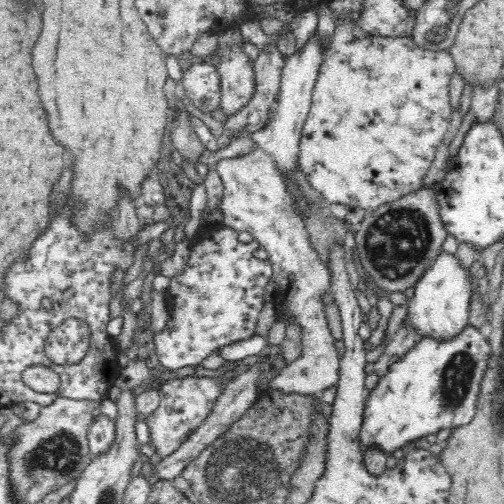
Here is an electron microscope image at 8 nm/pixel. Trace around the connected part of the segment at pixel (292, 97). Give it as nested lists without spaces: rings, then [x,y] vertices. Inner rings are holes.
[[[314,34],[308,38],[308,46],[302,46],[296,50],[296,54],[288,56],[284,60],[282,68],[282,78],[280,78],[280,100],[278,100],[278,110],[274,112],[270,126],[264,130],[258,130],[254,134],[248,134],[250,140],[254,140],[256,146],[260,146],[264,152],[268,152],[280,172],[292,172],[298,166],[298,150],[300,150],[300,138],[302,138],[302,128],[312,104],[312,92],[314,84],[318,78],[318,70],[324,60],[324,48],[320,46],[318,36]]]

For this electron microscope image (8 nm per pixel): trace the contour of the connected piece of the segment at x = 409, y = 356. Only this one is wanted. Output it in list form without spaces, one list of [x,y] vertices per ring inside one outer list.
[[[466,324],[454,338],[438,340],[434,336],[424,336],[416,342],[404,356],[400,356],[394,364],[390,364],[388,372],[380,378],[378,386],[372,390],[370,398],[366,400],[364,410],[364,424],[362,424],[362,446],[374,444],[386,450],[392,456],[396,450],[422,440],[430,434],[438,434],[446,428],[456,428],[468,424],[476,410],[476,400],[480,394],[480,384],[490,360],[490,342],[480,334],[476,326]]]

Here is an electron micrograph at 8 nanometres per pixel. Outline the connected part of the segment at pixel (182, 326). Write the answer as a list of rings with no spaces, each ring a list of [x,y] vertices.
[[[220,224],[200,226],[198,240],[190,248],[190,258],[186,260],[182,272],[170,276],[170,288],[166,290],[166,304],[168,304],[168,322],[160,334],[154,336],[156,354],[164,368],[178,370],[184,366],[200,366],[204,358],[216,354],[220,348],[234,344],[238,340],[248,340],[256,336],[256,322],[266,304],[264,300],[264,286],[270,276],[274,276],[274,266],[270,260],[258,260],[254,256],[260,246],[256,242],[242,244],[238,240],[238,230]]]

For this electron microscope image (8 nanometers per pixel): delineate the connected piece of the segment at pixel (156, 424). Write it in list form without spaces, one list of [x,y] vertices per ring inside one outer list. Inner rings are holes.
[[[180,378],[180,380],[168,380],[160,384],[160,408],[152,414],[146,416],[146,424],[150,426],[150,438],[152,446],[156,448],[156,454],[160,458],[170,456],[176,452],[182,442],[206,420],[206,416],[212,412],[214,402],[222,394],[222,384],[216,378]]]

